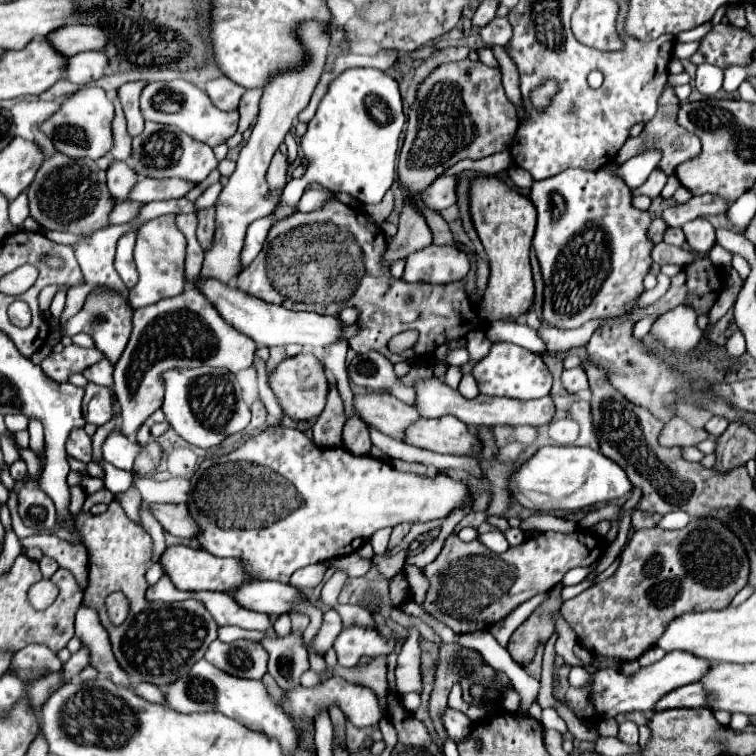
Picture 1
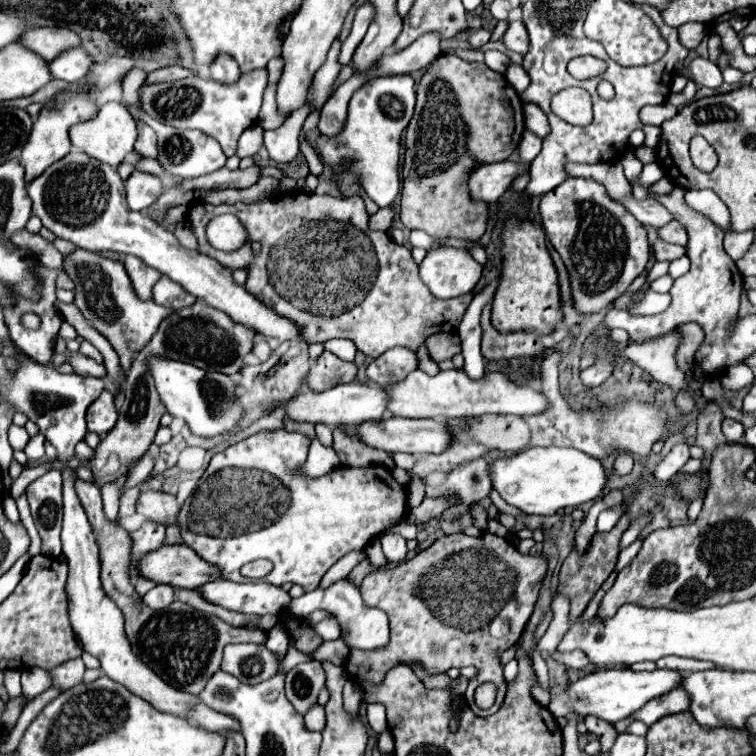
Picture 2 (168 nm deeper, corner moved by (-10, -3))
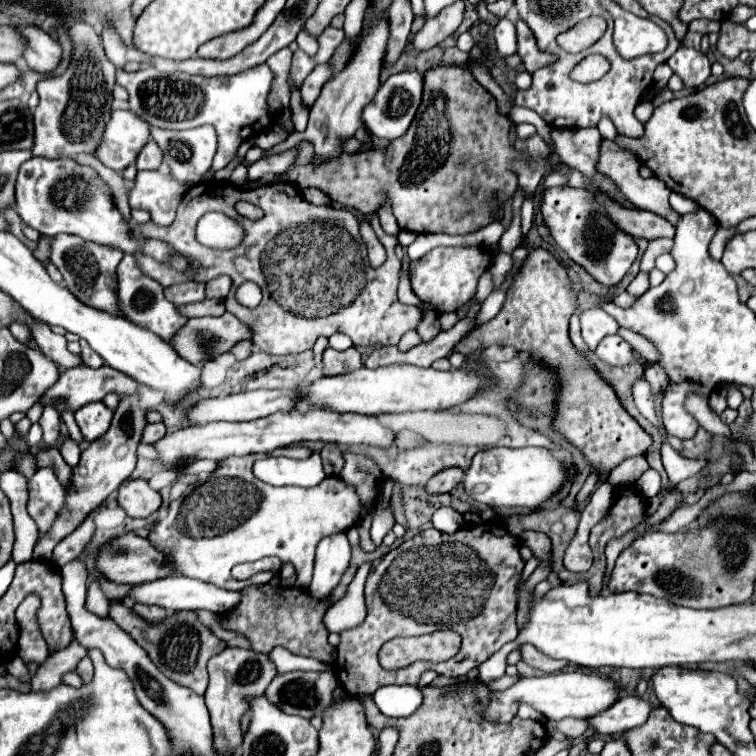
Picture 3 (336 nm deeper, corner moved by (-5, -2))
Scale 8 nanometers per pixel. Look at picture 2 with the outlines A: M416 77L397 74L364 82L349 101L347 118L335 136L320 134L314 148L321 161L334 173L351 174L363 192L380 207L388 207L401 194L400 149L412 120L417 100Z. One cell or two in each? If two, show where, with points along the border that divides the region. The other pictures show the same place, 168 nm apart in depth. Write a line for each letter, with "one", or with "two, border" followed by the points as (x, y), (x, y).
A: one

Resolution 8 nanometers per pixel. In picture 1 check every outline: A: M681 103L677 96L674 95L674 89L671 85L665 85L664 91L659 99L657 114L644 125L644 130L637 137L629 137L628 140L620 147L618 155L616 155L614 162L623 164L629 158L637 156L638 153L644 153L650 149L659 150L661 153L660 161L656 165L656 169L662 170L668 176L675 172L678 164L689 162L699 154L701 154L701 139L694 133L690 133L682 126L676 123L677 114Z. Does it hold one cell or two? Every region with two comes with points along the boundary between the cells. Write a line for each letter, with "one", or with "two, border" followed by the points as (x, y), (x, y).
A: one

